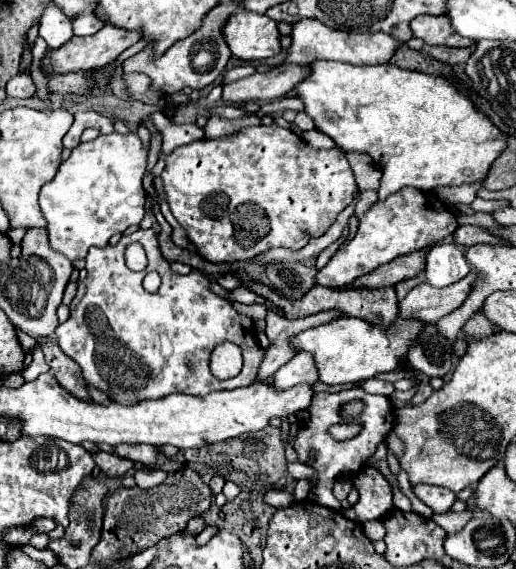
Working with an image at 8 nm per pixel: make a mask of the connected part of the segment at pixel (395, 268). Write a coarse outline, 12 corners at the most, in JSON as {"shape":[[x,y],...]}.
{"shape":[[412,251],[350,287],[384,287],[422,273],[424,251]]}

